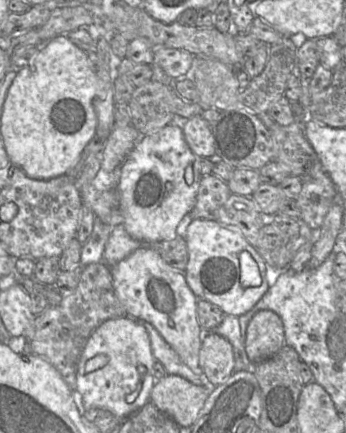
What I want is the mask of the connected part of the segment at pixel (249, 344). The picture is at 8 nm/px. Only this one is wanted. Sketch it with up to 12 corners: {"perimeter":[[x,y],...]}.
{"perimeter":[[258,311],[246,329],[245,352],[263,362],[285,345],[273,311]]}

